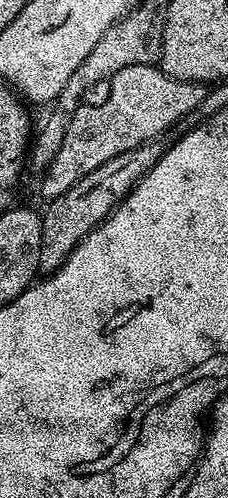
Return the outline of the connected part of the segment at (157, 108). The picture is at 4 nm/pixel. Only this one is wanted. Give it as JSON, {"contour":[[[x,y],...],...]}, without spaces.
{"contour":[[[129,65],[108,82],[110,90],[106,93],[106,98],[99,105],[79,104],[76,115],[72,115],[72,123],[68,123],[68,135],[64,135],[64,143],[60,151],[56,151],[56,159],[46,166],[42,177],[42,193],[46,199],[53,199],[64,195],[84,175],[92,175],[96,167],[104,167],[108,159],[116,159],[116,155],[124,155],[124,151],[132,151],[149,141],[157,141],[169,131],[173,125],[178,125],[186,116],[197,114],[200,103],[206,98],[207,86],[200,81],[181,81],[172,79],[163,73],[158,65]]]}

